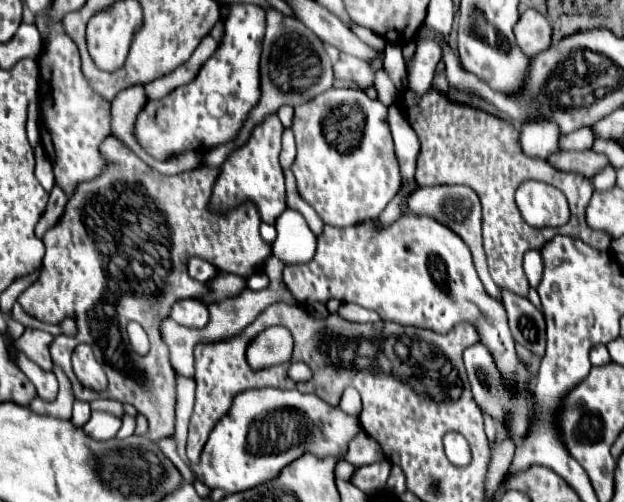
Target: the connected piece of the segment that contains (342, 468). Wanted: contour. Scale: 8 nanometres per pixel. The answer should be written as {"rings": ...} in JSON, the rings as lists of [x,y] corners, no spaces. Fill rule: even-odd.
{"rings":[[[339,461],[337,469],[335,469],[335,475],[337,475],[339,479],[351,481],[351,477],[353,477],[353,473],[355,473],[355,471],[357,471],[357,467],[353,467],[351,463],[347,463],[347,461]]]}

